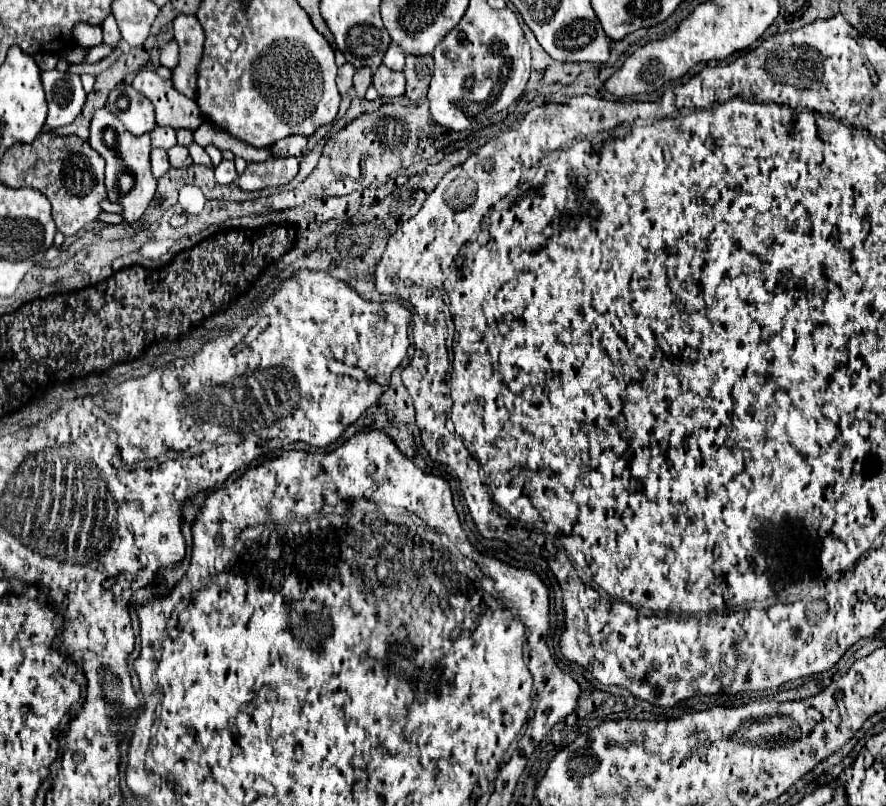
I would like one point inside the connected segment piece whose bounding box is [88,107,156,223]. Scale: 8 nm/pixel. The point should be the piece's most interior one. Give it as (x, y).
(129, 182)

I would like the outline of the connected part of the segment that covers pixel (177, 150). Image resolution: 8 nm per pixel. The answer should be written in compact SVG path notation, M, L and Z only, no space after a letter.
M174 145L172 149L168 149L168 157L170 157L170 165L176 169L186 169L192 165L188 149L182 145Z

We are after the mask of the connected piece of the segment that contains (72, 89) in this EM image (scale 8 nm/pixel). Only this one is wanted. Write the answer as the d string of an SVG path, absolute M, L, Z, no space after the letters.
M52 69L42 73L42 85L48 101L46 125L50 129L70 125L86 101L86 91L80 83L80 77Z

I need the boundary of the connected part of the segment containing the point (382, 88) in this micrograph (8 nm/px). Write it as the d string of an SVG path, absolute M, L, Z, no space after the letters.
M384 65L378 67L372 79L374 89L378 91L380 97L402 97L404 95L404 75L398 71L390 71Z

